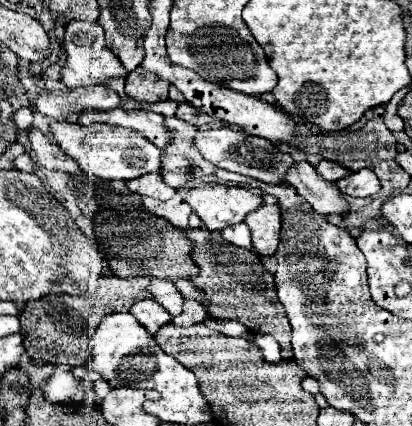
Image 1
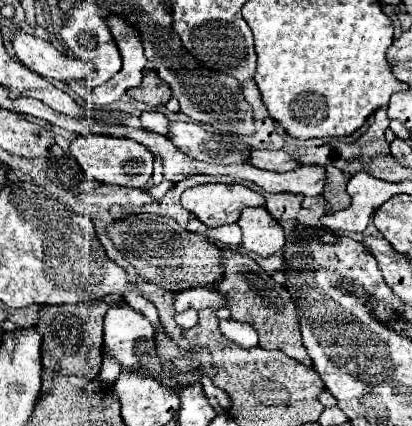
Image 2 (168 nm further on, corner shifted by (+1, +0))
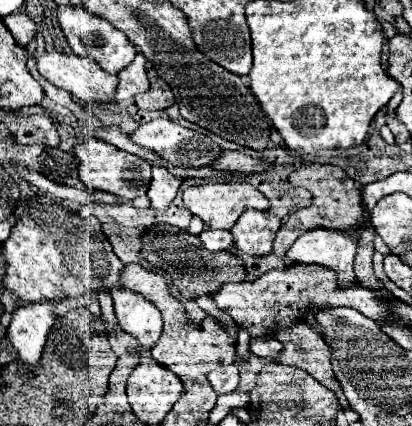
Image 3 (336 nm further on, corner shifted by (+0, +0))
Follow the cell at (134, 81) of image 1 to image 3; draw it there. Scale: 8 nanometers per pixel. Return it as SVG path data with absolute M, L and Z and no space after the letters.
M156 78L150 84L150 90L136 96L134 102L142 110L166 110L168 106L174 104L174 94L172 94L170 86L162 78Z

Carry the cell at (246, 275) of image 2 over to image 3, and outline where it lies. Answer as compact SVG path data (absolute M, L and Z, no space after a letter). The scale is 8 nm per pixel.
M296 320L296 324L290 324L288 328L278 328L276 332L272 332L272 338L280 340L280 344L284 346L278 356L278 362L292 364L306 370L322 386L336 392L342 408L348 408L346 396L342 388L338 386L332 366L330 366L328 346L310 324L306 324L304 320Z

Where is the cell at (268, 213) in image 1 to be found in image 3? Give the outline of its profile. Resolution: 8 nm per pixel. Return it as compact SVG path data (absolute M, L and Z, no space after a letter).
M246 210L232 228L234 246L252 256L266 256L272 252L274 236L280 228L280 218L266 210Z

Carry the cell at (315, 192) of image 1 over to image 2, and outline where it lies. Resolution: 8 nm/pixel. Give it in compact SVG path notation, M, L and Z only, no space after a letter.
M251 150L247 162L255 168L275 170L275 172L287 172L299 166L287 152L271 152L271 150Z

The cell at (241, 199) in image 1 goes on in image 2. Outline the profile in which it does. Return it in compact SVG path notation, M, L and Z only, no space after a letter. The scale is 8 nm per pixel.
M201 184L185 190L181 194L181 206L195 214L205 226L223 226L223 224L233 224L239 220L239 214L247 206L265 206L265 198L259 192L253 192L251 188L243 184Z

